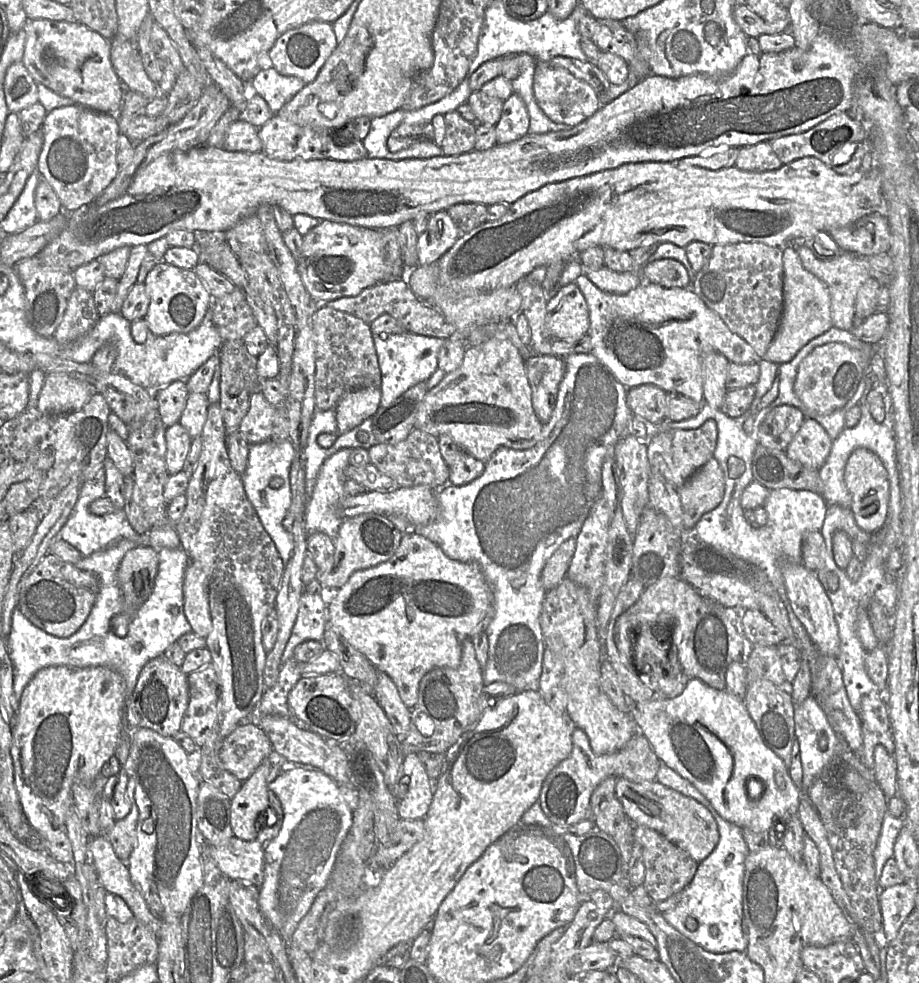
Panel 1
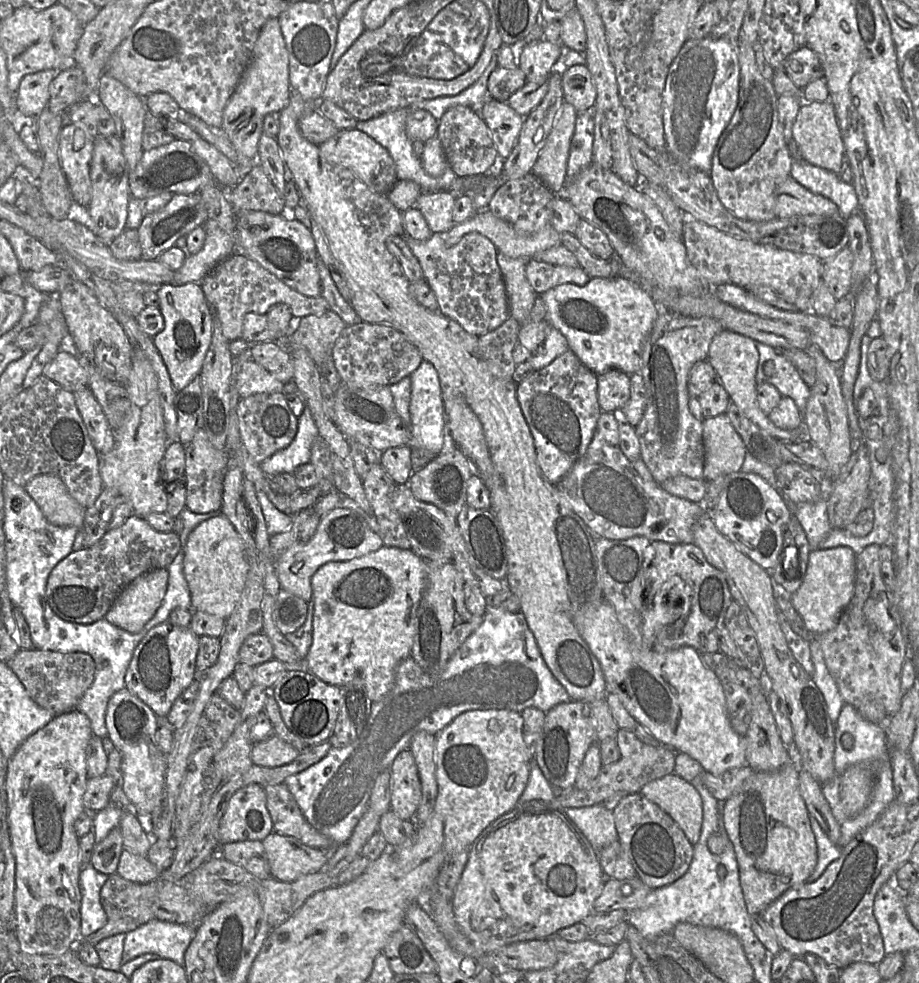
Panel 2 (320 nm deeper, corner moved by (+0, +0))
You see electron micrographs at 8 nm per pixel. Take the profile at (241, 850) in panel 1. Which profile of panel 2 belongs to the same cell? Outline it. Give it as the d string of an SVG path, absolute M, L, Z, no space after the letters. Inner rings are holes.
M275 831L262 844L271 877L281 882L293 882L300 877L318 872L328 861L328 854Z

